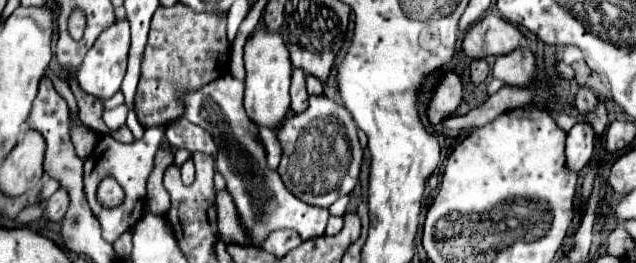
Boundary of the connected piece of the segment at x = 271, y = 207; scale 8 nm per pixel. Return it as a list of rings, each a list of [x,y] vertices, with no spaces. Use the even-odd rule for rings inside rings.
[[[231,75],[219,77],[203,89],[183,93],[183,107],[183,117],[213,133],[213,139],[217,141],[215,167],[227,183],[227,191],[233,197],[239,221],[251,239],[251,245],[261,245],[269,233],[277,229],[297,229],[303,239],[325,233],[329,211],[299,201],[287,191],[279,173],[267,167],[267,153],[259,143],[259,129],[249,121],[243,109],[243,81]]]

